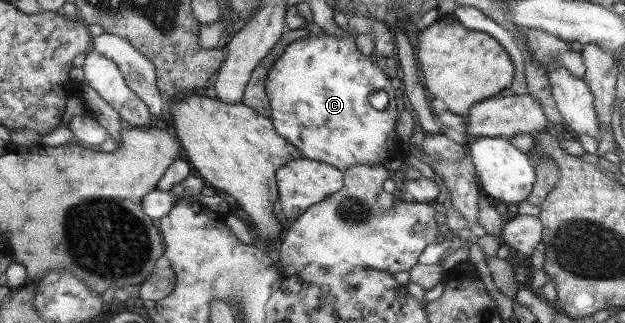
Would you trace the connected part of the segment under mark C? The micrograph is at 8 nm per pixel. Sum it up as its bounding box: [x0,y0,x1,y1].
[264,32,401,169]

